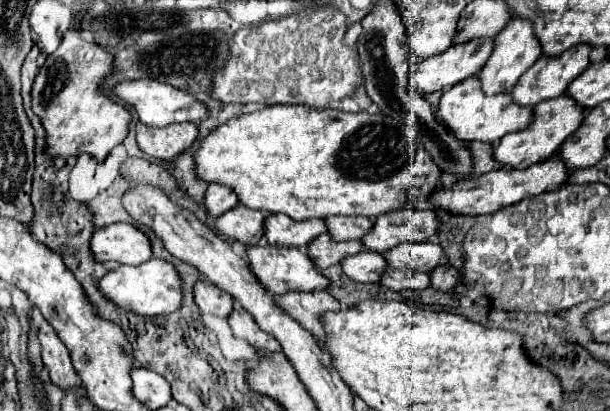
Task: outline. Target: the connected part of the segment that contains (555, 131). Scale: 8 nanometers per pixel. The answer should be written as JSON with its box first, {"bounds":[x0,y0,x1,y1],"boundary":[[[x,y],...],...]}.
{"bounds":[493,95,583,169],"boundary":[[[561,95],[557,99],[549,99],[549,101],[541,101],[533,107],[533,121],[529,123],[529,127],[525,127],[523,131],[517,133],[509,133],[505,135],[499,145],[495,143],[493,147],[493,159],[513,167],[513,169],[527,169],[529,165],[537,163],[537,161],[545,161],[549,157],[555,155],[555,151],[561,147],[561,143],[573,133],[577,131],[577,127],[581,125],[583,119],[583,109],[577,109],[577,103],[571,103],[569,97]]]}

